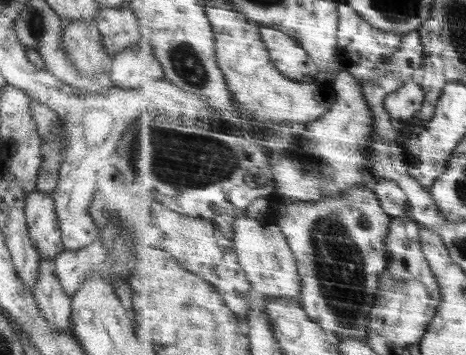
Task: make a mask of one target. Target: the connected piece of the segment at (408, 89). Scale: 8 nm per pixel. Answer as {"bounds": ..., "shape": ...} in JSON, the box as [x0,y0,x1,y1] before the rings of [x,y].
{"bounds":[386,76,426,121],"shape":[[[417,76],[406,81],[398,92],[389,95],[386,110],[392,118],[401,121],[416,117],[425,104],[426,90],[421,77]]]}

